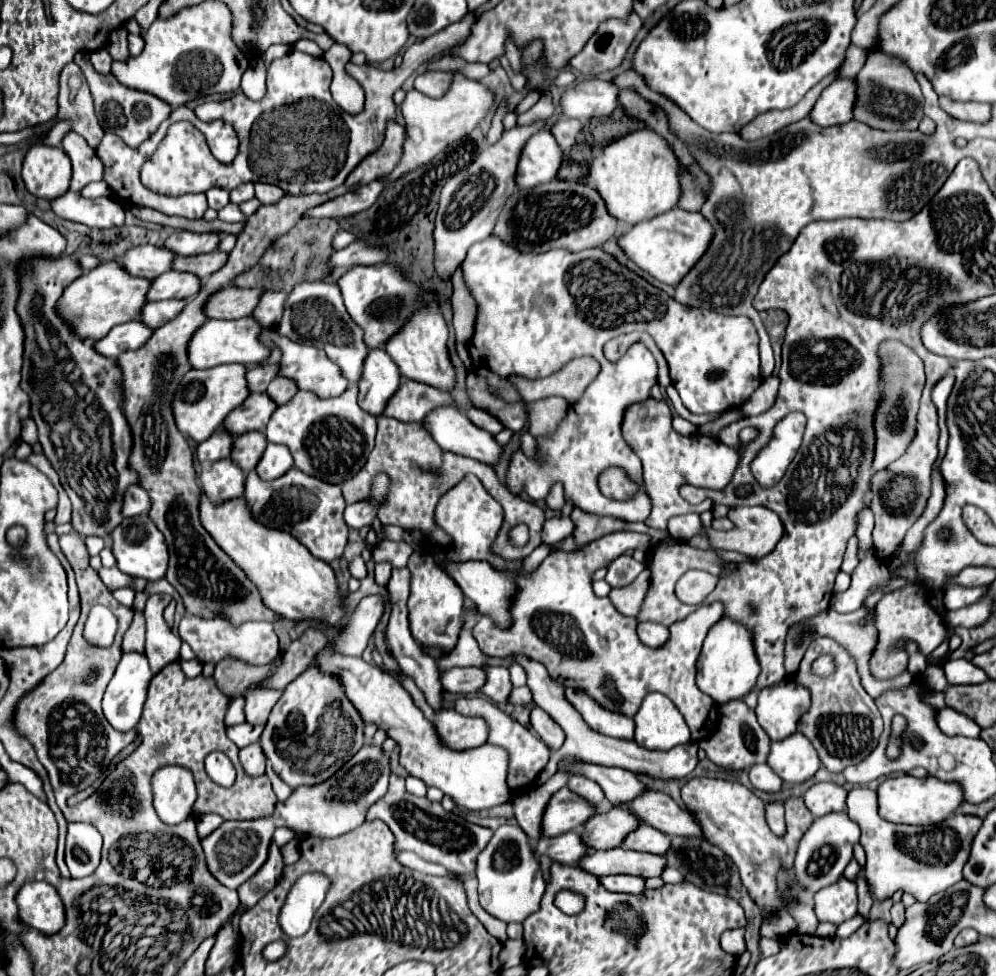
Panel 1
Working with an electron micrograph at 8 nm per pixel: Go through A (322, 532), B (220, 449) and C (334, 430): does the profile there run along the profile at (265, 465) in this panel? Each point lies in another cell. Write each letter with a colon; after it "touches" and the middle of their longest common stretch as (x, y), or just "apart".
A: touches (271, 479)
B: apart
C: touches (287, 448)

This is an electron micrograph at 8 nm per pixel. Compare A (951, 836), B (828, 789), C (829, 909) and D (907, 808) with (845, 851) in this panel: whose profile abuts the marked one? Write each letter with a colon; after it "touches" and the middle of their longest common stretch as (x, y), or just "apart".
A: touches (856, 823)
B: touches (829, 813)
C: touches (827, 885)
D: apart

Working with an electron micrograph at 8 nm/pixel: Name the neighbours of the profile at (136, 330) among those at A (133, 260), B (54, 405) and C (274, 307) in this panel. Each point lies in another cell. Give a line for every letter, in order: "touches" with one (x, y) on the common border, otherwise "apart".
A: apart
B: touches (100, 354)
C: apart

